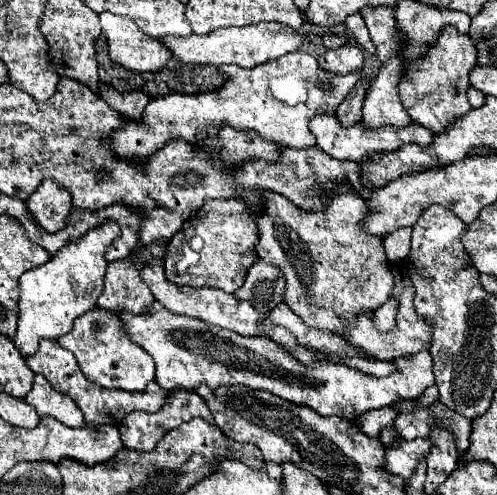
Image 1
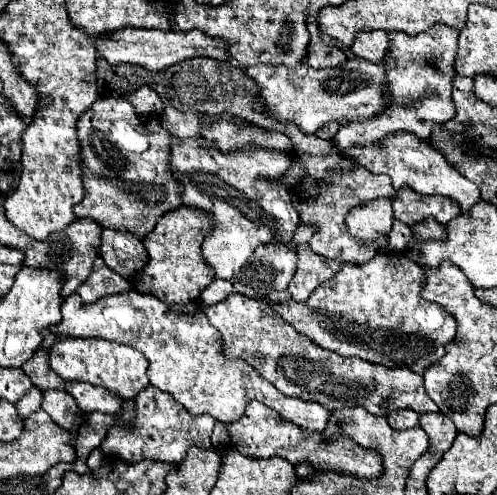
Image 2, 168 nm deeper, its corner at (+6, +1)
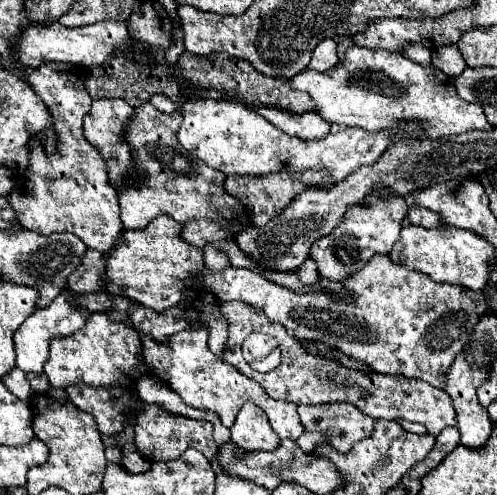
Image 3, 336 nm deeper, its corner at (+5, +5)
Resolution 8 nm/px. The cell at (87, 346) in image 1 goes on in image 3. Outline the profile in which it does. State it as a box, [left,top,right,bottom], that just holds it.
[45,314,141,388]

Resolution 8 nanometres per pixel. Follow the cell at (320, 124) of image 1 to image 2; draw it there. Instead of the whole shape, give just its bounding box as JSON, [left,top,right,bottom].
[346,134,480,214]

